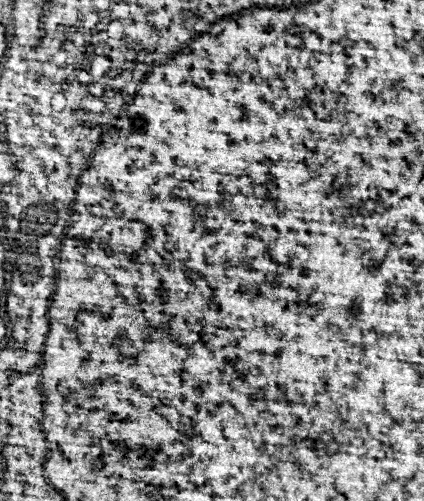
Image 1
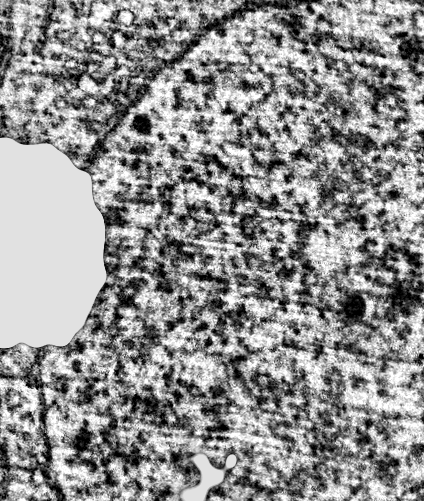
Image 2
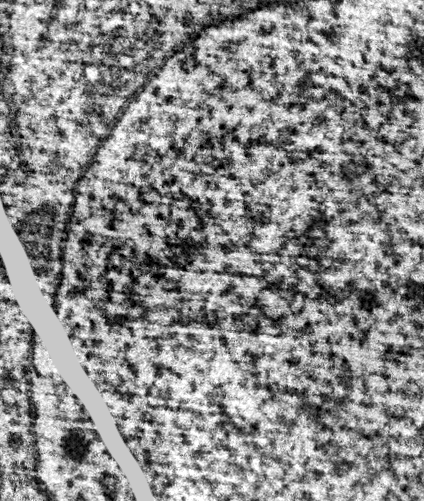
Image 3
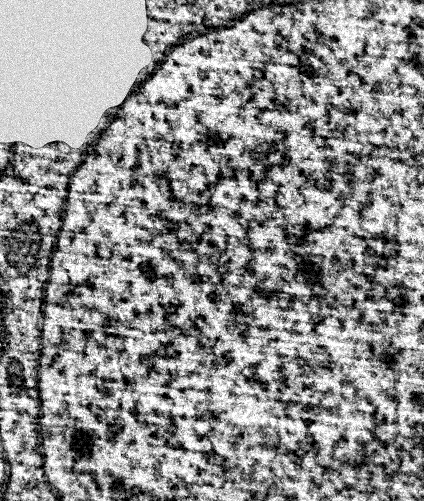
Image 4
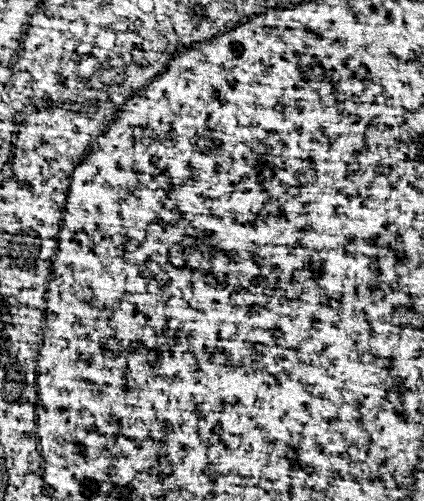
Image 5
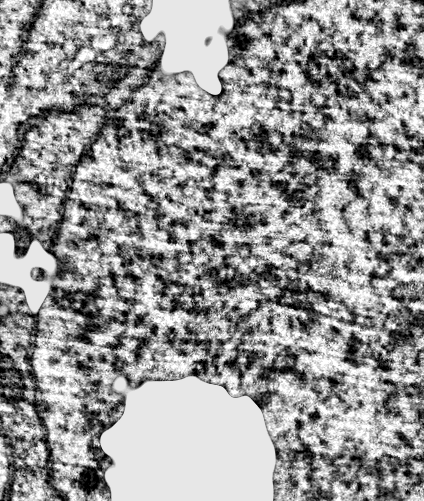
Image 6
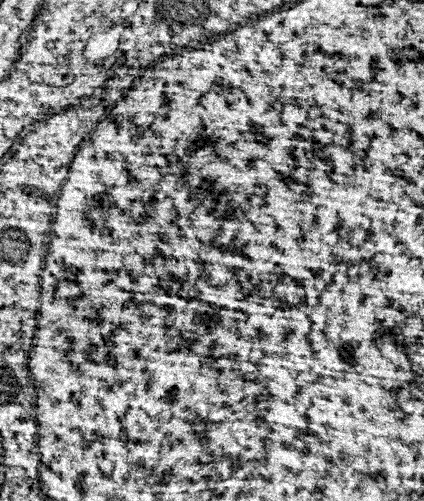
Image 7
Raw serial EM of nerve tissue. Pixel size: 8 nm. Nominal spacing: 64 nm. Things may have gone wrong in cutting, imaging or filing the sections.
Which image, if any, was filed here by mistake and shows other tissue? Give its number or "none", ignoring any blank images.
none

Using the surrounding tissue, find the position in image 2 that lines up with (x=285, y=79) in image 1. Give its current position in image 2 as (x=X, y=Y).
(x=285, y=77)

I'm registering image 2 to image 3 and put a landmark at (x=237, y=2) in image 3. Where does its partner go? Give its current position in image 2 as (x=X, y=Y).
(x=226, y=7)

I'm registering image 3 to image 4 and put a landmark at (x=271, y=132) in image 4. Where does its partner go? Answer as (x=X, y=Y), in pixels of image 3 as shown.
(x=276, y=130)

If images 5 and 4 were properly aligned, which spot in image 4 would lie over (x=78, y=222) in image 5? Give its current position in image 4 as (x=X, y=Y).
(x=77, y=220)

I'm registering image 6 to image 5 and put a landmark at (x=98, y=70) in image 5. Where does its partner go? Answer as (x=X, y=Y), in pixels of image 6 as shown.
(x=96, y=71)

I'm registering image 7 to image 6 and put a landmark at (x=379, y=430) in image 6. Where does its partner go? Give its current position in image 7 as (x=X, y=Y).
(x=384, y=433)

